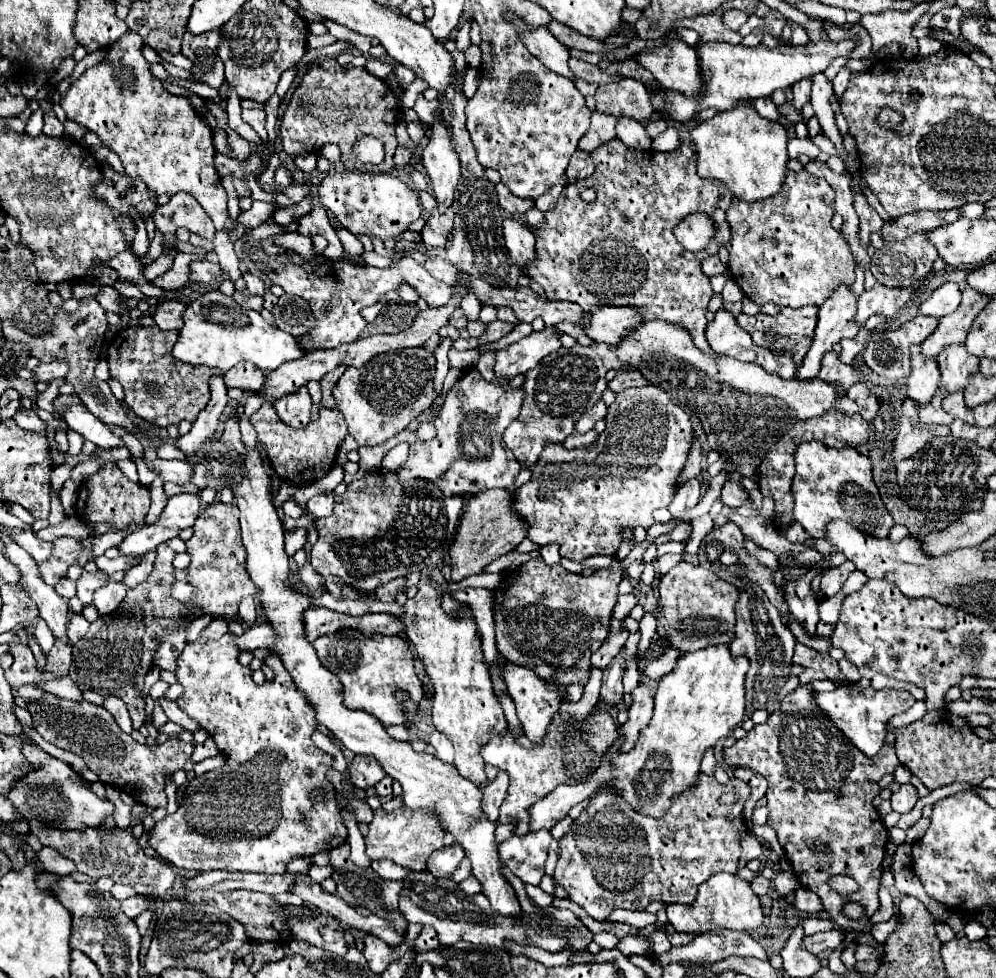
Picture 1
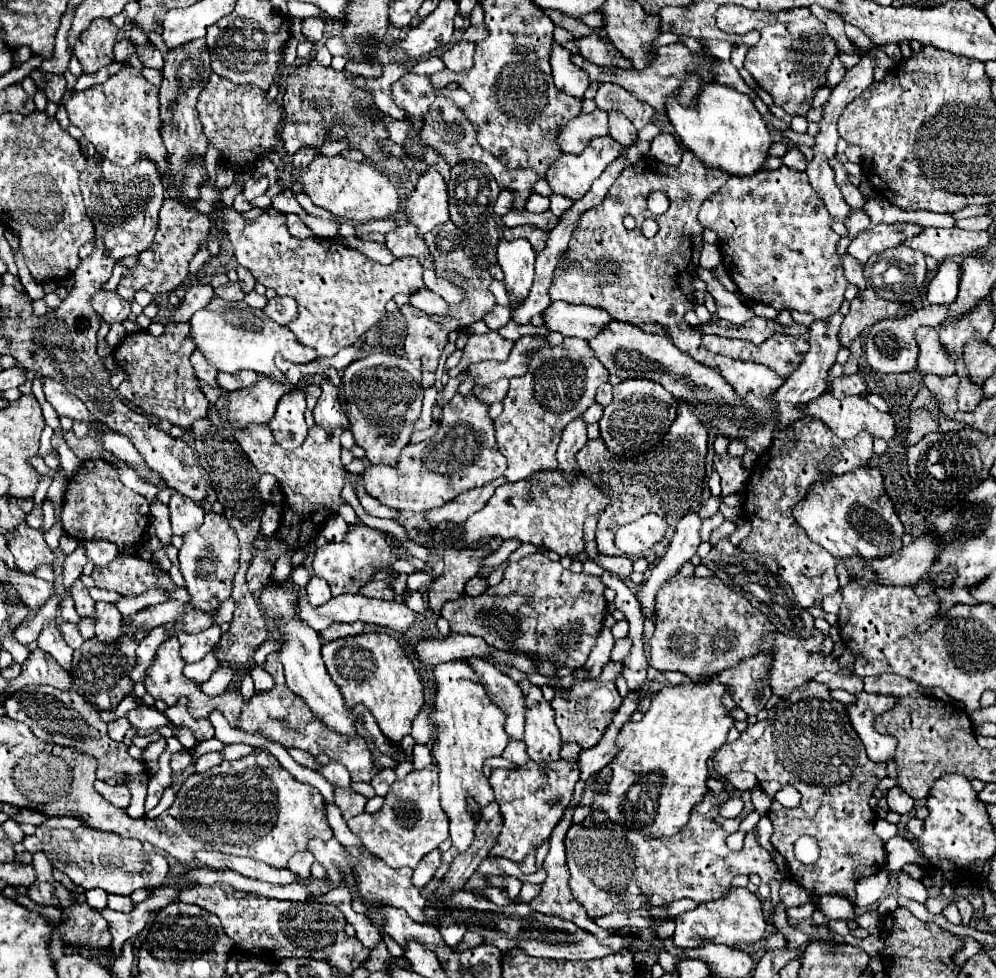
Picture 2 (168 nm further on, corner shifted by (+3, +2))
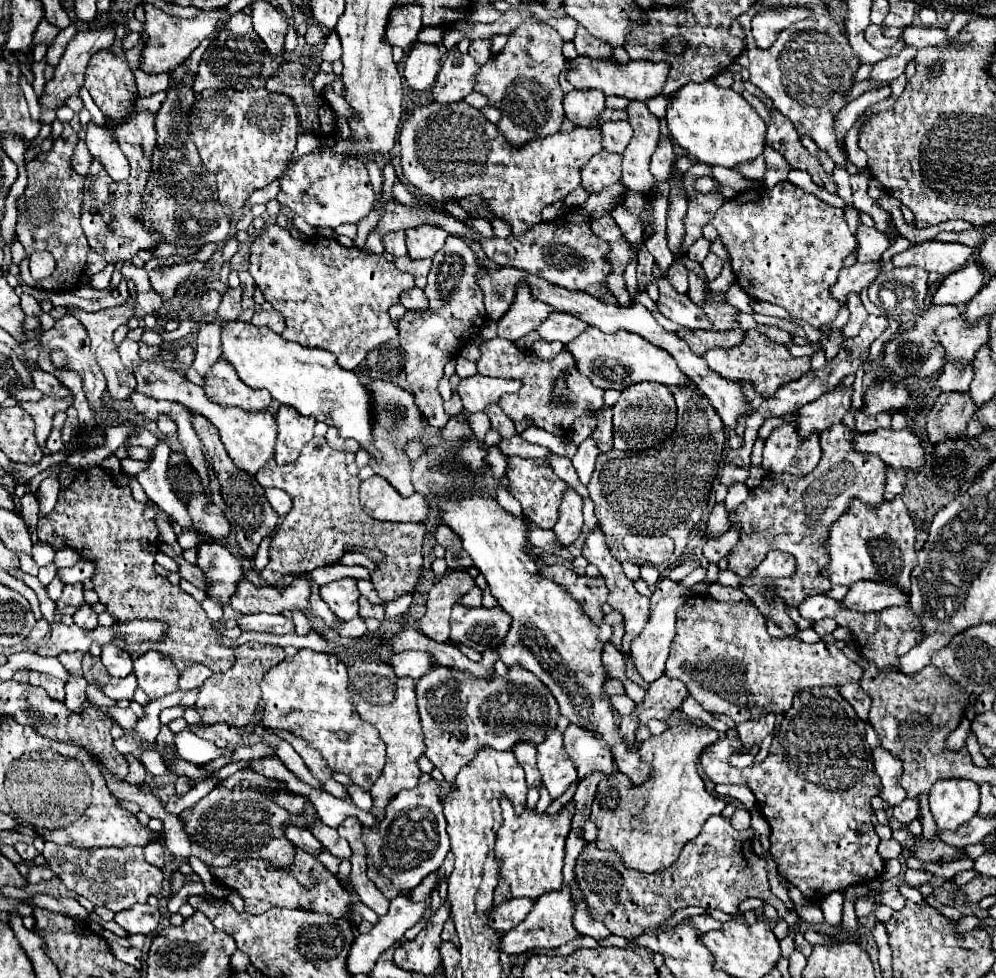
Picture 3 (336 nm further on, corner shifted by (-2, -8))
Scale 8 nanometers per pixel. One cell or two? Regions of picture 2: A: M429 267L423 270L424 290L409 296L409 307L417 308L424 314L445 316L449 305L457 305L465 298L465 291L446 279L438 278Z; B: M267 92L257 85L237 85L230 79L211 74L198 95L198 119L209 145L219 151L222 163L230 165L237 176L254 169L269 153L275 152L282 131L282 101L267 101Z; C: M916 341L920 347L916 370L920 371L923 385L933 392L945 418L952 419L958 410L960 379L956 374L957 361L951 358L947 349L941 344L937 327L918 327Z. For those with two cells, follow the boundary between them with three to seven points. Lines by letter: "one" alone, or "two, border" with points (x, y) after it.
A: two, border (425, 288), (427, 287), (436, 292), (448, 305)
B: one
C: two, border (955, 374), (940, 376), (927, 373), (922, 376)

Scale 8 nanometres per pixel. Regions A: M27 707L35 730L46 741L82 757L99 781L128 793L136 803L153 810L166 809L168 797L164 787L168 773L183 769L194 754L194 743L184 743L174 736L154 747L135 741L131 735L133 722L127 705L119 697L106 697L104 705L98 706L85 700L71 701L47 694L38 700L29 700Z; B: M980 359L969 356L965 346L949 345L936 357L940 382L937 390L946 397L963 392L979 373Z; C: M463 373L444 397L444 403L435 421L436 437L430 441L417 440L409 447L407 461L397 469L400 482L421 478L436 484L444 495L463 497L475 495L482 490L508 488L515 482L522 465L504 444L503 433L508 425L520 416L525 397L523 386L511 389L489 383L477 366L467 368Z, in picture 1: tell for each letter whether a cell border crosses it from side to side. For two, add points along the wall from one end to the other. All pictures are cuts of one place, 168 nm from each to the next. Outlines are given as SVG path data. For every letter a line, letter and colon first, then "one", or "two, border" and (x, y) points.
A: two, border (103, 705), (114, 720), (130, 734)
B: one
C: one

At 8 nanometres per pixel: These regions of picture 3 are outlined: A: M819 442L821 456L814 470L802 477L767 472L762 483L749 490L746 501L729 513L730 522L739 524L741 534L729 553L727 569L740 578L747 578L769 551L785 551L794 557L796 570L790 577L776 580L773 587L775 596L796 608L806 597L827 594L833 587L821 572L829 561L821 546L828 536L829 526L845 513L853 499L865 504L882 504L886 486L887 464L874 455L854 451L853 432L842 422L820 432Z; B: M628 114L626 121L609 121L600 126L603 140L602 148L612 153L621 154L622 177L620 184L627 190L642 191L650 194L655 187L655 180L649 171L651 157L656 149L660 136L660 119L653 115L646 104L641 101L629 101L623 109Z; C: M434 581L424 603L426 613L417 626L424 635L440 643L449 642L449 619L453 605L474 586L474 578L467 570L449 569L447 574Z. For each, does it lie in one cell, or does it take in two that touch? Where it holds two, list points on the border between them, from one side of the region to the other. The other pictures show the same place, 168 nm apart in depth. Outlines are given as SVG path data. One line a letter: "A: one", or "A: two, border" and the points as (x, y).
A: one
B: two, border (627, 120), (632, 129), (632, 138), (620, 153)
C: one

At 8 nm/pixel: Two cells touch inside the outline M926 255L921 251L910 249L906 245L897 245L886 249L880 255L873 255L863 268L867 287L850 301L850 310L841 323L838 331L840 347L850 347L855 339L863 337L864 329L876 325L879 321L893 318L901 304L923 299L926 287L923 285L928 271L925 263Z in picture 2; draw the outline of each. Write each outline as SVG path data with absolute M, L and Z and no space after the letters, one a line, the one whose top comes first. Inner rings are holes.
M897 245L892 249L886 249L880 255L873 255L863 268L867 287L876 291L878 297L886 301L892 301L899 304L906 304L923 299L926 287L923 285L928 271L925 263L926 255L921 251L910 249L906 245Z
M866 287L850 301L850 310L838 331L840 347L850 347L855 339L863 337L864 329L876 325L879 321L893 318L901 304L886 301L876 295L876 291Z

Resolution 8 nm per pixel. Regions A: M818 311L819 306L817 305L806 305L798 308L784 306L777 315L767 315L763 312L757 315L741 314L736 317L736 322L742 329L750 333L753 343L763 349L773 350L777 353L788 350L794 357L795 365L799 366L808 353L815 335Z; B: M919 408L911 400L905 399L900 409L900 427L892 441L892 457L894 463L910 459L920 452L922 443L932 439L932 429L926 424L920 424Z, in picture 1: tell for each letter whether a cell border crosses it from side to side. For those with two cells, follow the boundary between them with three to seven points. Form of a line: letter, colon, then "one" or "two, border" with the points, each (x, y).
A: one
B: one

